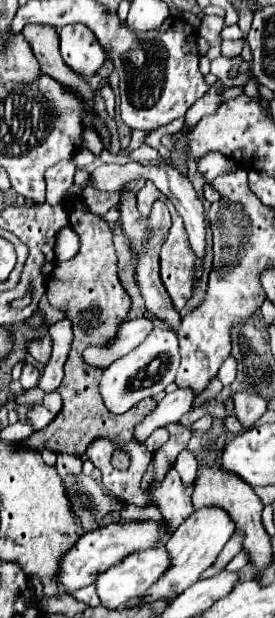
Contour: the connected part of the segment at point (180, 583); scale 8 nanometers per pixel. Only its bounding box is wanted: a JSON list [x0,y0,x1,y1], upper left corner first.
[144,507,234,601]

